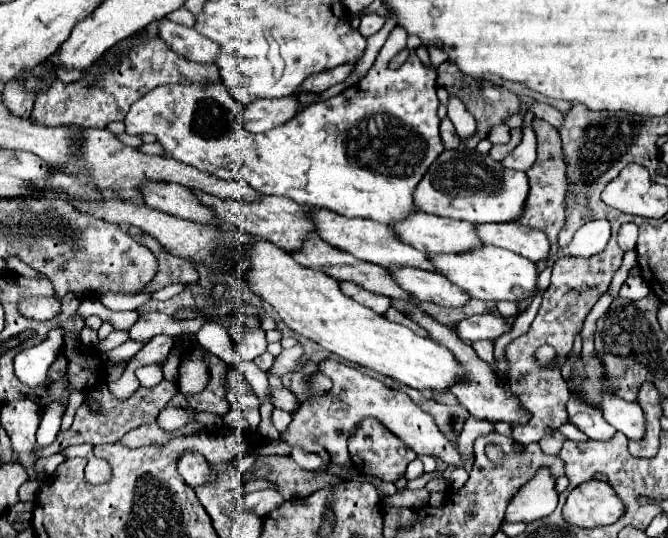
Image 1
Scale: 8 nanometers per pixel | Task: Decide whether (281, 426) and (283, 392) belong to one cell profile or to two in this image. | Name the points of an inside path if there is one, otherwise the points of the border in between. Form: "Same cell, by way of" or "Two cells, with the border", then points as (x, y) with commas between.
Two cells, with the border (276, 408), (288, 411), (288, 413), (291, 413), (293, 416)

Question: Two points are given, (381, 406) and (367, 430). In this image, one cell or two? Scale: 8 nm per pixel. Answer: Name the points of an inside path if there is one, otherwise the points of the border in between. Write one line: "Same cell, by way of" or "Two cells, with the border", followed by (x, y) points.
Two cells, with the border (351, 463), (348, 439), (355, 433), (355, 428), (367, 418), (374, 418), (380, 421), (386, 429), (389, 429), (396, 437), (399, 437), (417, 454)

